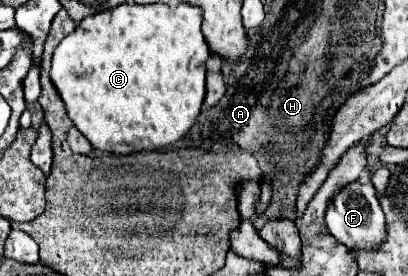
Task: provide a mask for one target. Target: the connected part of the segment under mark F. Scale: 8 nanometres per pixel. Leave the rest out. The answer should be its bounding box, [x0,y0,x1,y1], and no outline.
[325,181,387,253]

